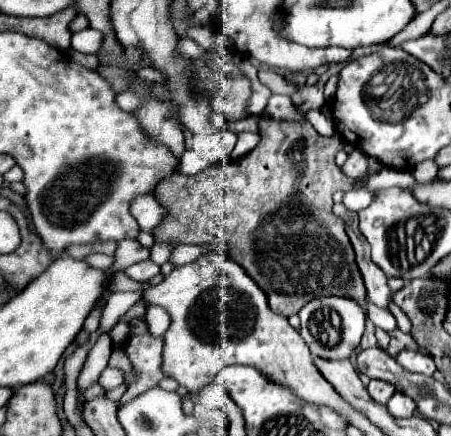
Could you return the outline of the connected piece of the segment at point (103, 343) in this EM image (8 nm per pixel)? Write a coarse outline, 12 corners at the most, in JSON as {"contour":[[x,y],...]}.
{"contour":[[103,333],[89,351],[79,391],[97,383],[111,355],[111,337]]}

